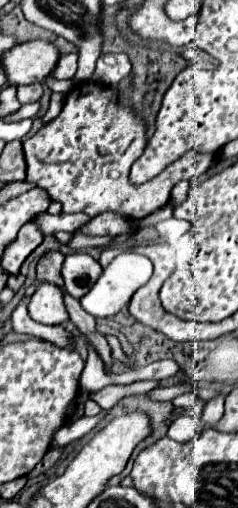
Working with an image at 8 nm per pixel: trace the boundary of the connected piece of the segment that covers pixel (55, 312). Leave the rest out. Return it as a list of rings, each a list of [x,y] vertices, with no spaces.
[[[42,282],[30,300],[30,316],[32,320],[48,326],[58,326],[66,322],[68,312],[64,306],[64,290],[56,284]]]

